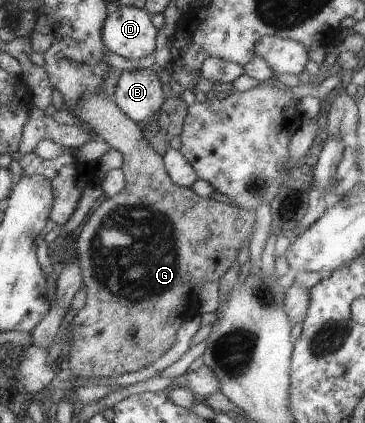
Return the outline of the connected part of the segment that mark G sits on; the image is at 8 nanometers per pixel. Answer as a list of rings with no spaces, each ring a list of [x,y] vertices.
[[[88,96],[82,98],[77,102],[77,105],[68,110],[72,115],[90,125],[96,132],[98,137],[101,137],[109,143],[112,148],[117,149],[123,155],[123,165],[121,169],[124,172],[126,185],[124,189],[115,196],[106,198],[103,203],[98,205],[96,211],[92,211],[84,222],[82,233],[76,241],[78,247],[78,259],[82,268],[83,280],[87,291],[87,303],[85,307],[74,315],[71,324],[71,340],[69,341],[69,351],[67,353],[65,366],[70,369],[70,375],[74,379],[81,379],[86,377],[120,377],[124,373],[138,371],[140,368],[145,368],[154,364],[157,359],[160,359],[171,347],[174,345],[176,333],[180,329],[180,325],[185,320],[197,315],[199,309],[199,297],[202,291],[202,286],[206,281],[218,282],[221,277],[234,265],[237,260],[238,251],[242,247],[249,247],[252,236],[254,235],[254,228],[256,225],[256,214],[250,210],[234,206],[224,202],[217,202],[212,198],[200,197],[197,193],[192,191],[192,188],[183,188],[177,186],[168,175],[164,167],[163,156],[161,156],[146,140],[141,129],[133,119],[130,119],[111,99],[100,96]]]

